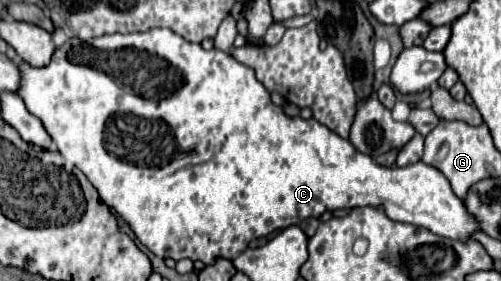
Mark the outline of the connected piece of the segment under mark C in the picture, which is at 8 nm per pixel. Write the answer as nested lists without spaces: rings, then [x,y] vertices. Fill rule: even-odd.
[[[150,29],[144,33],[112,33],[112,35],[102,35],[94,37],[88,41],[82,39],[68,39],[56,53],[52,55],[52,63],[44,69],[34,69],[28,67],[24,61],[20,61],[20,71],[24,75],[24,83],[18,91],[18,95],[24,99],[28,111],[36,115],[48,135],[52,137],[58,153],[72,165],[76,165],[88,181],[98,189],[100,199],[114,209],[118,215],[124,217],[124,221],[130,225],[130,229],[136,233],[138,241],[148,247],[154,255],[166,259],[172,257],[174,261],[178,259],[200,259],[202,263],[210,265],[216,261],[216,257],[224,259],[234,259],[240,251],[246,249],[246,245],[252,239],[266,237],[274,231],[282,231],[290,225],[300,225],[308,217],[320,217],[324,211],[334,211],[334,209],[352,209],[352,207],[384,207],[384,213],[394,219],[394,221],[406,221],[406,223],[416,223],[420,227],[430,229],[436,235],[448,237],[448,239],[470,239],[470,233],[476,231],[476,223],[468,219],[468,211],[464,211],[462,199],[458,199],[444,175],[436,171],[434,167],[428,167],[426,163],[412,163],[406,167],[384,167],[372,161],[370,155],[356,151],[356,147],[348,141],[338,137],[334,131],[328,127],[320,125],[316,119],[302,119],[302,117],[288,117],[284,115],[282,107],[274,105],[270,101],[270,93],[264,89],[264,85],[256,79],[254,71],[242,63],[238,63],[232,55],[210,49],[204,51],[202,45],[198,43],[188,43],[184,37],[174,33],[172,29]],[[170,77],[180,79],[180,87],[176,87],[170,93]]]

